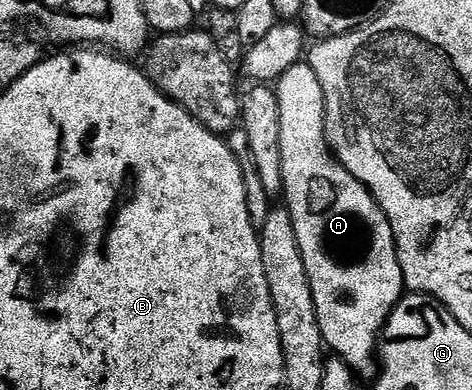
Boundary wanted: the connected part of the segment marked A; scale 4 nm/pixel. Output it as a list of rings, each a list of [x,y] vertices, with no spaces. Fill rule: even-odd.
[[[302,62],[291,66],[287,74],[283,74],[275,82],[275,91],[279,98],[279,142],[283,150],[283,189],[284,203],[287,205],[291,218],[295,222],[295,238],[299,238],[299,250],[303,254],[303,266],[307,266],[307,278],[311,282],[311,294],[315,294],[315,314],[319,322],[319,330],[325,339],[326,349],[334,357],[341,359],[346,366],[353,369],[357,374],[362,372],[372,373],[375,368],[375,353],[379,348],[381,329],[389,321],[389,315],[393,313],[393,307],[400,302],[406,291],[403,270],[399,266],[397,257],[397,243],[393,237],[391,226],[383,214],[383,210],[375,202],[375,198],[367,189],[352,176],[351,173],[337,161],[333,155],[328,140],[325,139],[325,99],[323,98],[323,86],[319,86],[319,78],[309,63]]]

